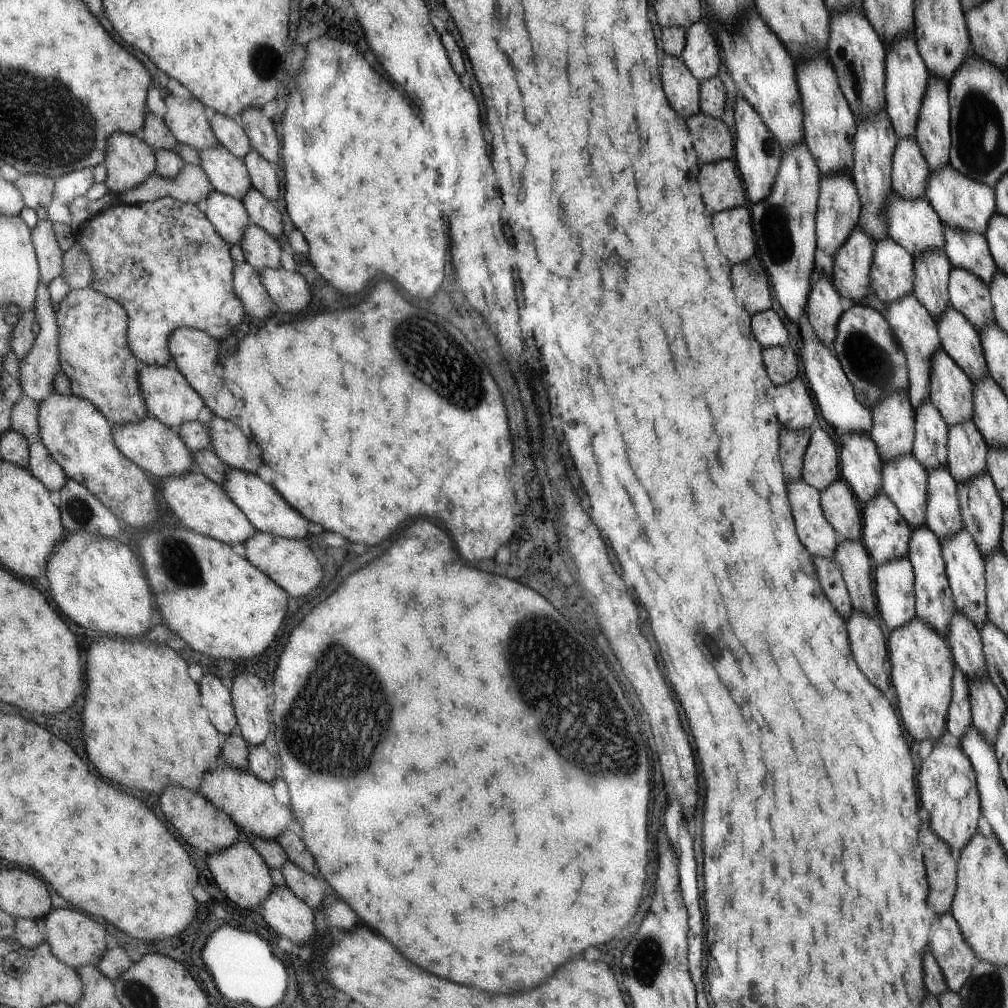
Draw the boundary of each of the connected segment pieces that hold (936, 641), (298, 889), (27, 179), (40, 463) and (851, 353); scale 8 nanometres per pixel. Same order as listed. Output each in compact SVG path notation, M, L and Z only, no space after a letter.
M919 616L911 618L896 630L891 630L888 637L890 661L894 669L891 680L898 695L897 709L903 716L903 725L918 742L924 739L935 741L943 734L943 720L949 709L949 698L953 690L955 674L952 648L943 634L934 627L927 626Z
M289 860L281 866L281 874L285 879L285 885L289 890L297 895L302 902L315 911L324 906L326 902L321 881L318 878L313 878L309 874L305 874L301 868L291 864Z
M22 173L16 184L25 196L27 207L34 210L39 207L47 209L53 201L57 179L41 174Z
M42 440L31 445L31 464L29 464L29 469L56 495L65 488L69 480L63 465L55 460L55 457Z
M859 304L845 306L839 316L837 333L830 348L837 356L847 379L853 384L858 402L867 410L875 402L879 402L881 396L908 390L909 372L906 368L906 356L896 345L886 318L873 308Z

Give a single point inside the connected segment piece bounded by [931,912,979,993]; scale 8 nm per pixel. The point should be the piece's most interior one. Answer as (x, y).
(955, 957)

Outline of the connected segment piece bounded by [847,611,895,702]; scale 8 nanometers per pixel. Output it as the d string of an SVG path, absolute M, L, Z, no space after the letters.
M852 611L847 618L847 630L851 630L851 652L859 662L859 670L863 670L863 674L867 674L867 678L871 678L871 682L875 682L875 686L879 686L883 694L887 692L887 698L895 702L895 694L889 686L889 676L883 668L887 650L879 626L867 618L866 614Z

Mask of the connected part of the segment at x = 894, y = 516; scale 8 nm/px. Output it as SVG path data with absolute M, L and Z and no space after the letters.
M883 493L865 502L861 542L874 565L903 558L909 553L910 528L901 512Z

